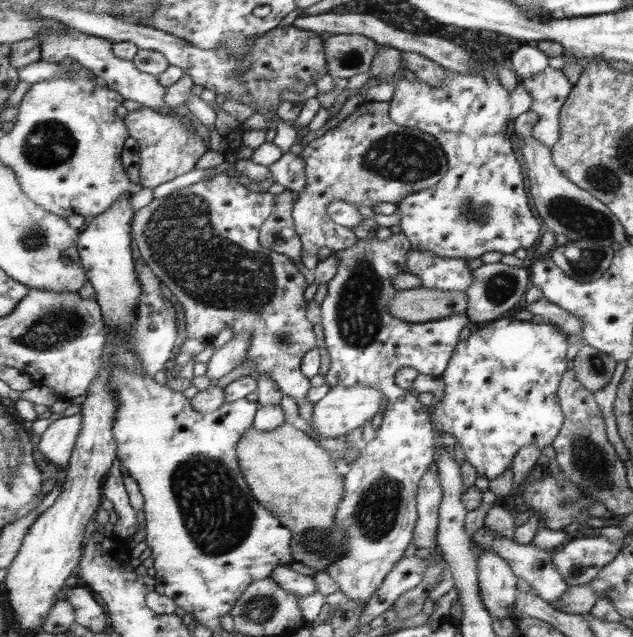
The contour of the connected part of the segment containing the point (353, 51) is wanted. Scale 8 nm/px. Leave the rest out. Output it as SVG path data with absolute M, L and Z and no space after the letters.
M361 34L328 35L324 40L324 57L333 80L369 72L376 54L377 42Z

